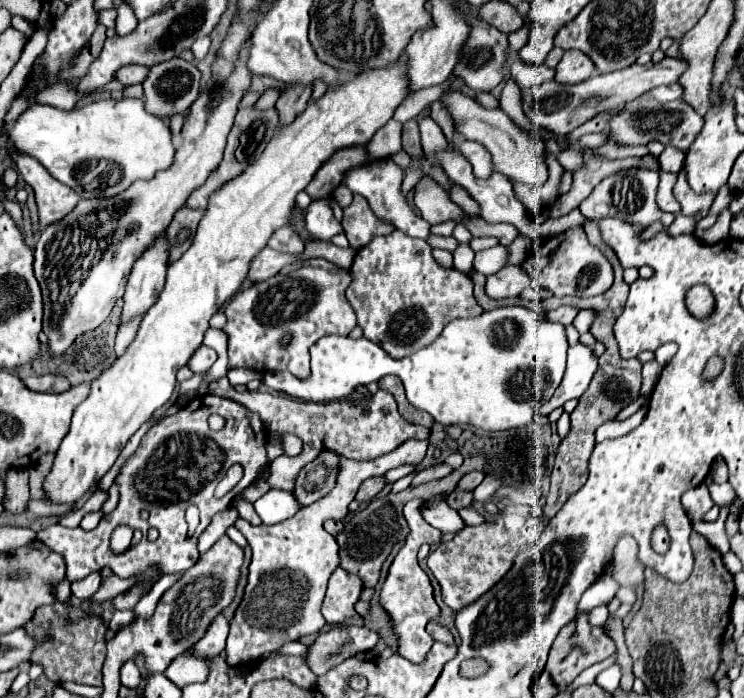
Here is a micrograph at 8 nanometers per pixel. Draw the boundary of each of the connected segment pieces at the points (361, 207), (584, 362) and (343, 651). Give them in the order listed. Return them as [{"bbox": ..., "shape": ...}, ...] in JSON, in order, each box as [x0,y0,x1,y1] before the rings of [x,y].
[{"bbox":[342,194,394,250],"shape":[[[354,194],[354,202],[344,208],[344,218],[342,218],[342,228],[348,236],[350,248],[352,250],[360,250],[366,244],[370,244],[370,240],[374,236],[380,234],[390,234],[394,230],[394,226],[378,220],[374,216],[374,212],[370,212],[370,206],[366,204],[364,196]]]},{"bbox":[542,344,598,414],"shape":[[[576,344],[568,348],[568,366],[564,380],[554,392],[552,399],[544,404],[542,412],[548,414],[550,410],[563,406],[564,402],[572,398],[580,398],[586,392],[596,370],[598,370],[598,356],[590,346]]]},{"bbox":[308,626,378,676],"shape":[[[336,626],[330,632],[322,632],[310,646],[308,664],[316,676],[338,666],[342,660],[356,652],[368,652],[378,642],[378,632],[366,626]]]}]

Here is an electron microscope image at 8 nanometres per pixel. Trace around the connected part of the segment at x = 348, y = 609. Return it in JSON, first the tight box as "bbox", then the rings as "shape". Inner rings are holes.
{"bbox":[322,568,362,626],"shape":[[[336,568],[330,576],[328,592],[322,604],[322,616],[326,618],[326,624],[336,626],[358,616],[356,604],[362,590],[362,580],[358,580],[358,576],[346,572],[344,568]]]}

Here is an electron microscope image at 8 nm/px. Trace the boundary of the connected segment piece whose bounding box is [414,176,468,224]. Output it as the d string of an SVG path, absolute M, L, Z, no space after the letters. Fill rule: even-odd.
M424 176L416 184L416 196L414 204L420 210L420 216L430 222L430 224L440 224L440 222L464 222L468 220L468 214L450 200L450 196L428 176Z

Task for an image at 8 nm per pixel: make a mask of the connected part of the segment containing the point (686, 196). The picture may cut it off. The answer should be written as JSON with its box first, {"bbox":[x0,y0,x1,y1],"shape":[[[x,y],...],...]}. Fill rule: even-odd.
{"bbox":[674,170,714,218],"shape":[[[684,170],[680,172],[678,176],[678,182],[674,186],[674,196],[676,200],[680,202],[680,208],[682,208],[682,214],[686,216],[692,216],[692,214],[698,214],[700,218],[704,218],[708,214],[708,208],[714,200],[712,194],[696,194],[688,182],[686,182],[686,174]]]}

